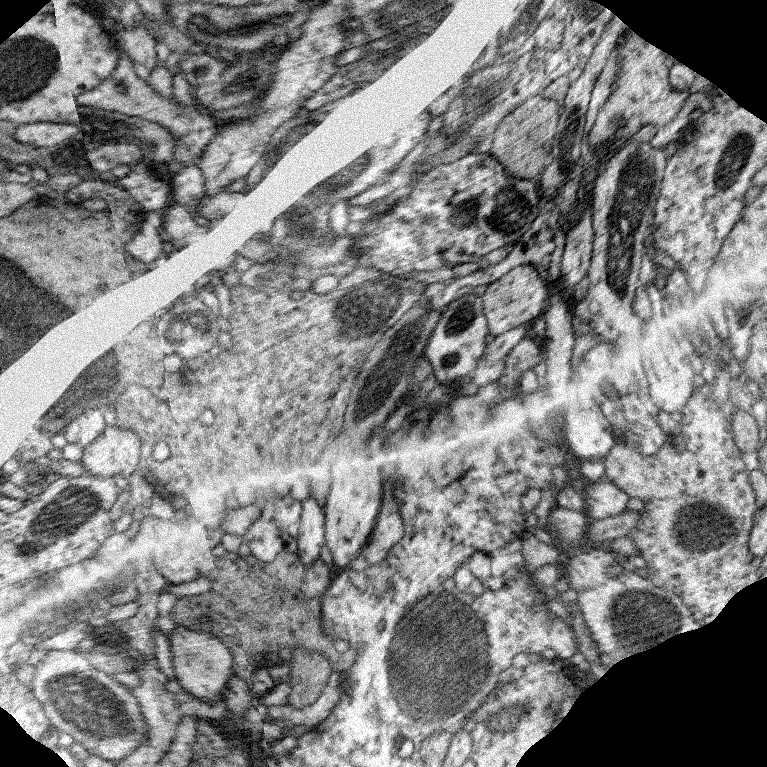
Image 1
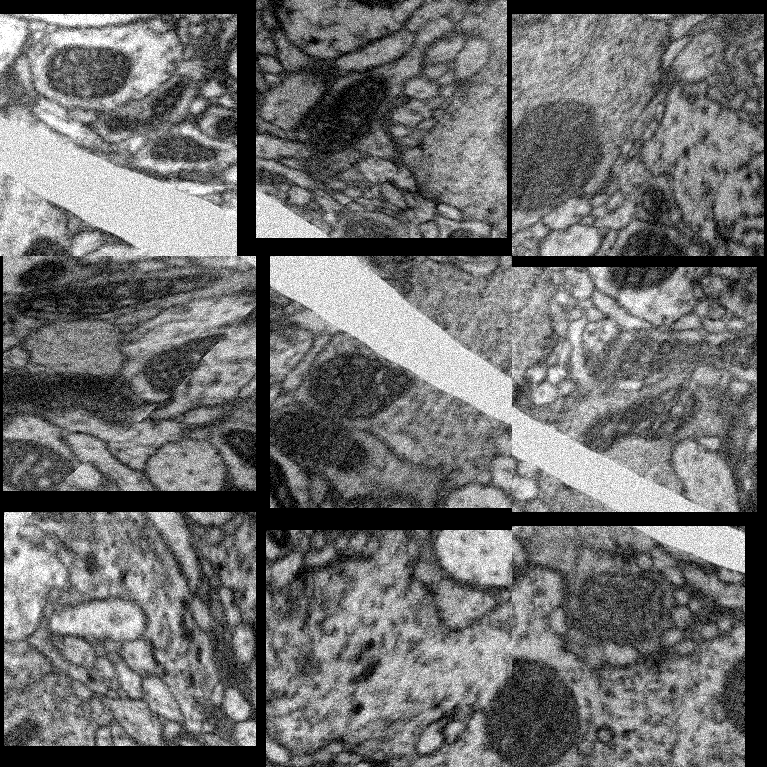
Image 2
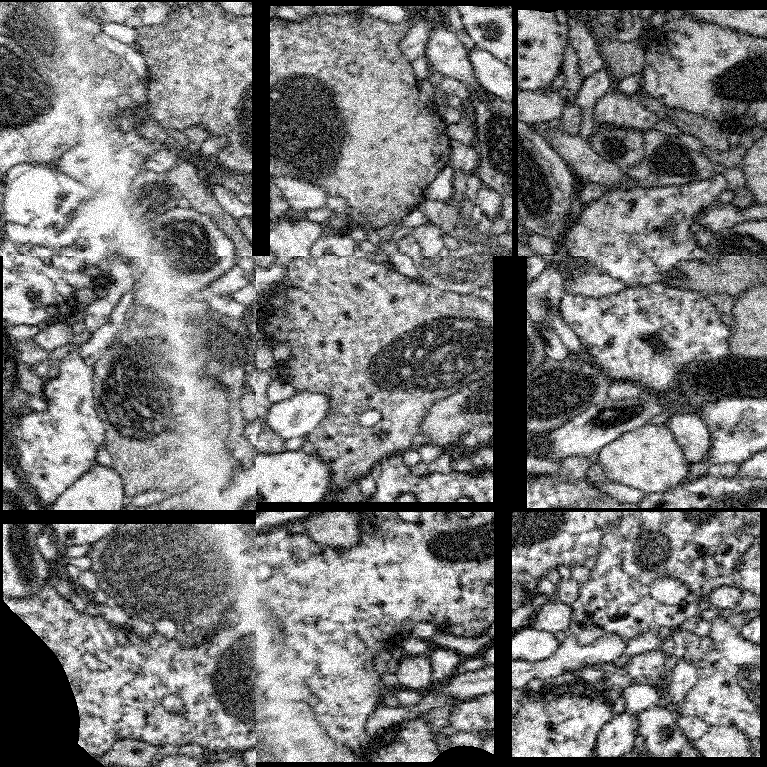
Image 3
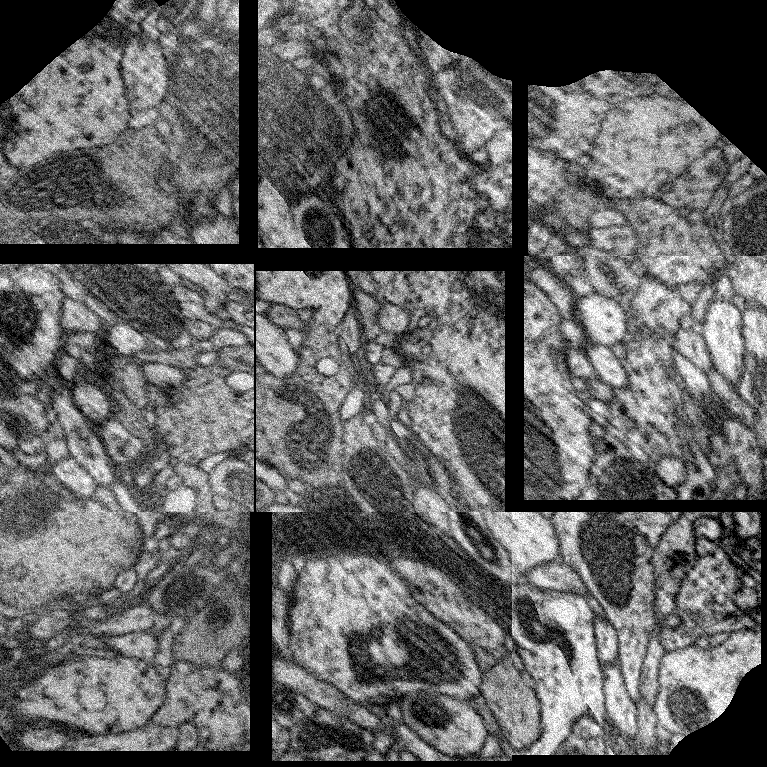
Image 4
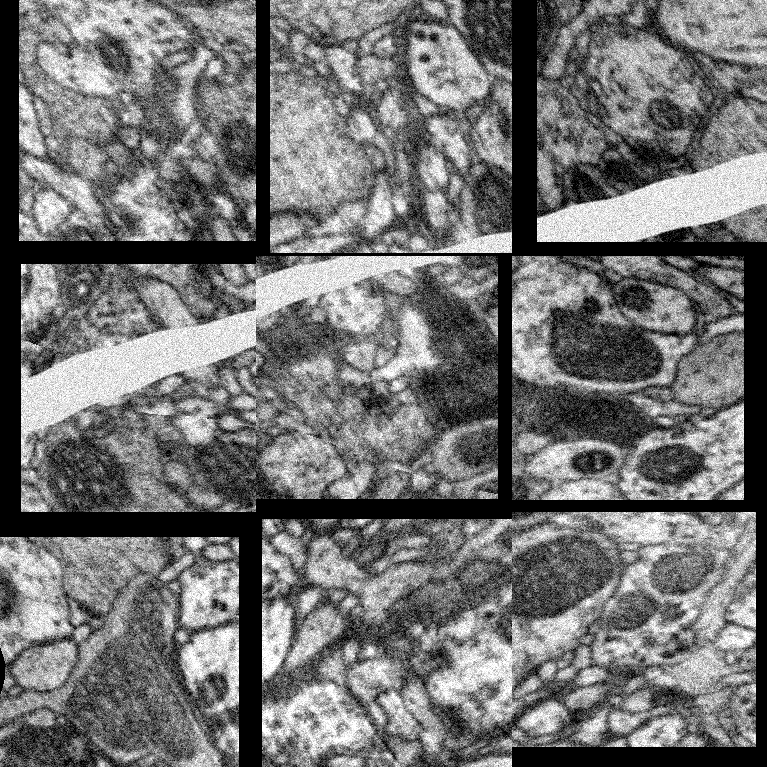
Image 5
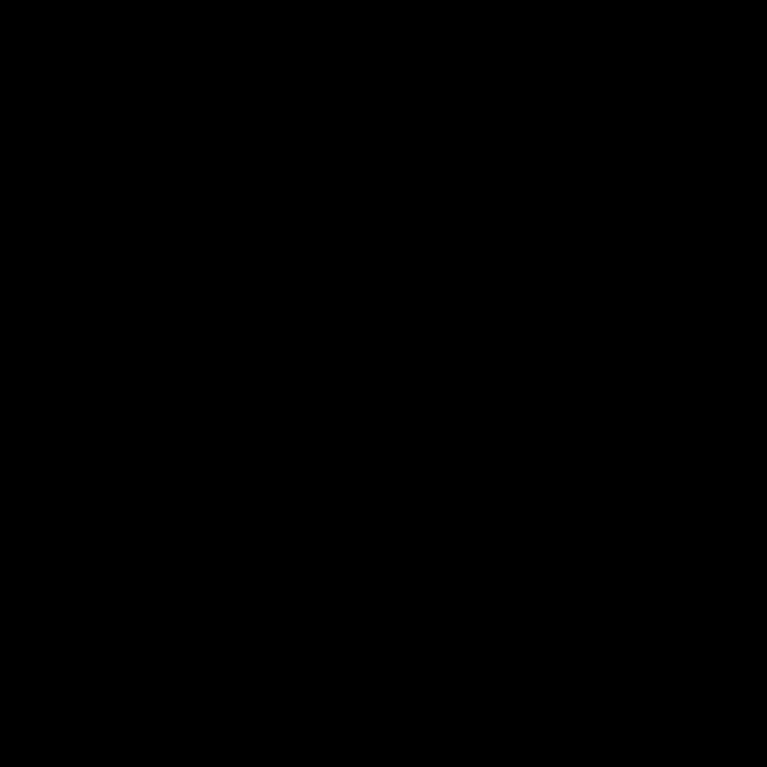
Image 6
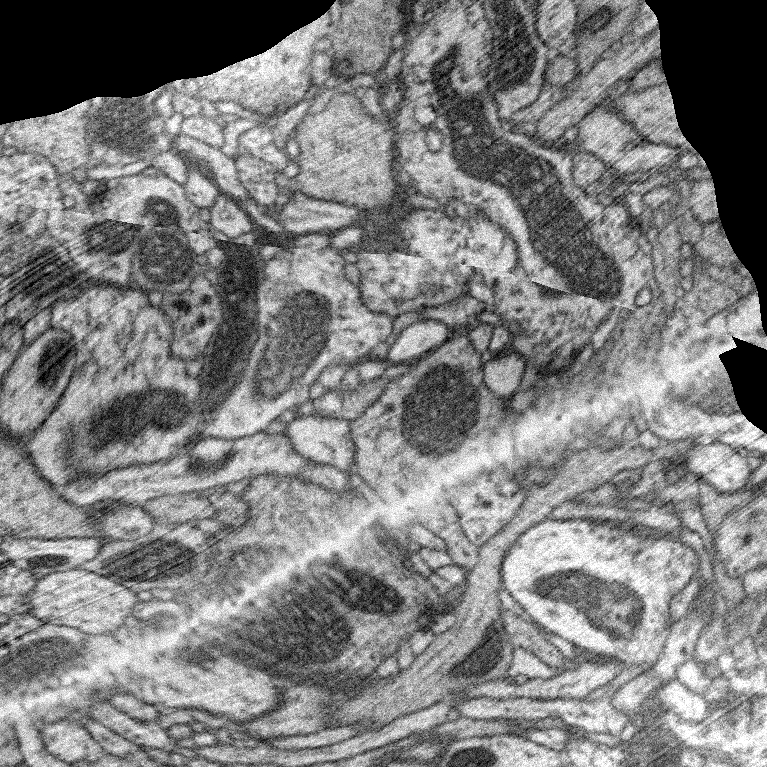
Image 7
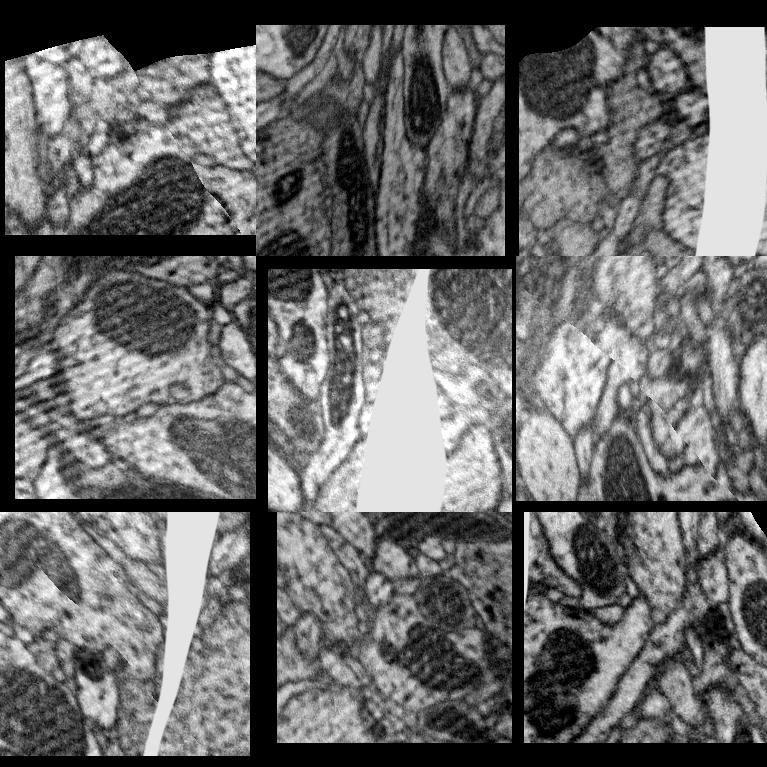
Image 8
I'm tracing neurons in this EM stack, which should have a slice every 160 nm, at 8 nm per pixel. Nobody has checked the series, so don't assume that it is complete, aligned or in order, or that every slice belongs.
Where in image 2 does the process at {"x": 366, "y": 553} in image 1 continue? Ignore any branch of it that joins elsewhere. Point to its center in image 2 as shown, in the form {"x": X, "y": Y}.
{"x": 460, "y": 607}

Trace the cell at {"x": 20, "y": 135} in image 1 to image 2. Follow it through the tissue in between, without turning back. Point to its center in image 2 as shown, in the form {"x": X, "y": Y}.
{"x": 383, "y": 50}

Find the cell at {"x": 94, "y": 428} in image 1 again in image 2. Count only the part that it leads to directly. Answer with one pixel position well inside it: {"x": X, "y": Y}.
{"x": 570, "y": 213}

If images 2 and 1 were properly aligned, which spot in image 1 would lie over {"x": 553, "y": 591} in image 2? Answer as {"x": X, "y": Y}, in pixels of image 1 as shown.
{"x": 335, "y": 623}

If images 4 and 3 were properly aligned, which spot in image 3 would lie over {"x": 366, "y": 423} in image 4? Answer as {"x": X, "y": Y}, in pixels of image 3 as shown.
{"x": 468, "y": 417}

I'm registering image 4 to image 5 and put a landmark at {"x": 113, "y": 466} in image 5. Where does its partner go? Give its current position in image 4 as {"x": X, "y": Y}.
{"x": 45, "y": 210}

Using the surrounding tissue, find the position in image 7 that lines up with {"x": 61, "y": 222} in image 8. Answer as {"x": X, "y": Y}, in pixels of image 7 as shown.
{"x": 561, "y": 173}

